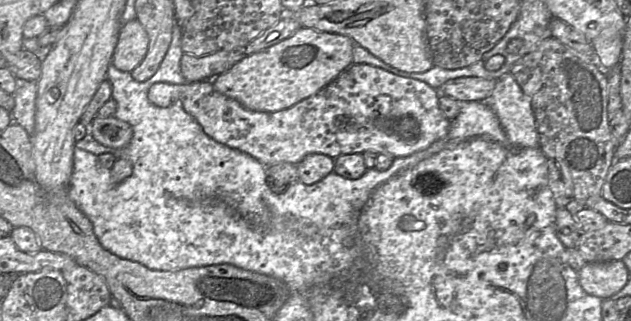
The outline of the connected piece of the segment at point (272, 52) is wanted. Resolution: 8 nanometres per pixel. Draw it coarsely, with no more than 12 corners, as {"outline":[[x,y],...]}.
{"outline":[[301,27],[216,76],[218,92],[276,112],[353,64],[348,36]]}

